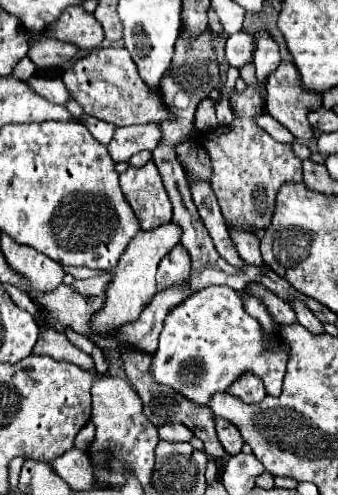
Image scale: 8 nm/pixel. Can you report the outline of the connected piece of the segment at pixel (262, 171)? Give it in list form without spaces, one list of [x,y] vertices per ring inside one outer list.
[[[263,31],[257,37],[257,55],[255,55],[255,77],[257,85],[247,85],[245,91],[235,91],[231,95],[233,121],[227,125],[219,125],[213,131],[205,131],[199,135],[199,143],[207,149],[211,157],[211,187],[217,195],[223,219],[227,225],[239,225],[239,231],[257,231],[267,229],[273,217],[273,203],[277,191],[283,183],[301,181],[301,159],[295,157],[291,145],[283,145],[275,141],[267,131],[259,127],[259,117],[265,115],[265,81],[279,65],[279,49],[277,43]]]

